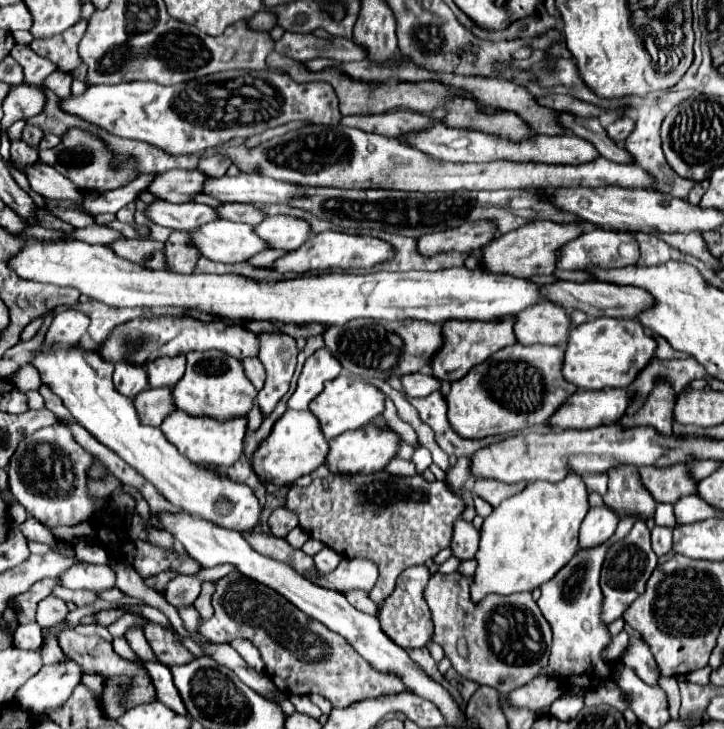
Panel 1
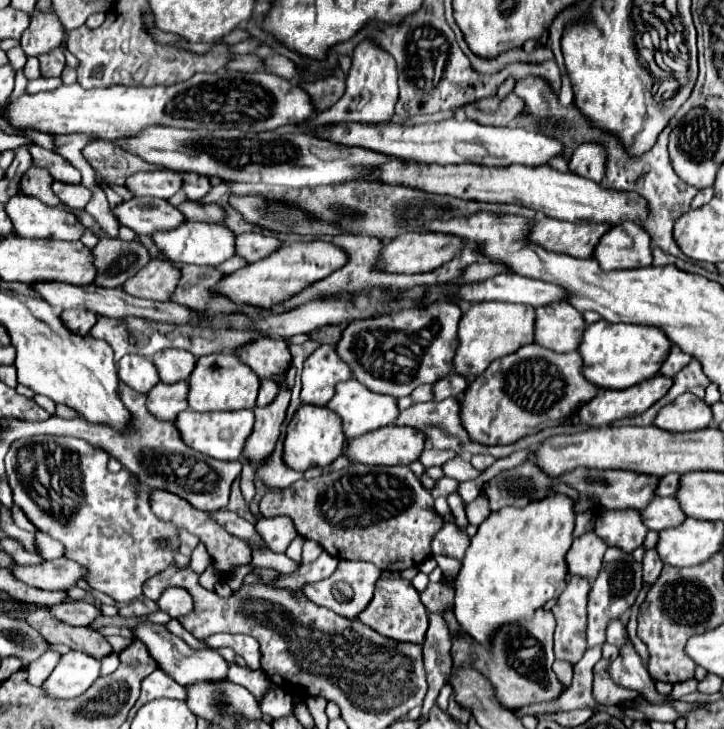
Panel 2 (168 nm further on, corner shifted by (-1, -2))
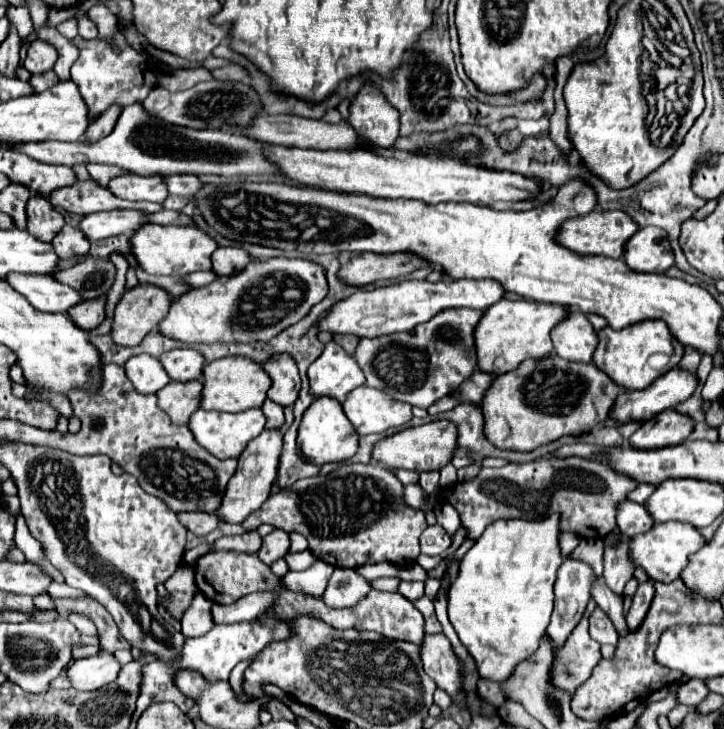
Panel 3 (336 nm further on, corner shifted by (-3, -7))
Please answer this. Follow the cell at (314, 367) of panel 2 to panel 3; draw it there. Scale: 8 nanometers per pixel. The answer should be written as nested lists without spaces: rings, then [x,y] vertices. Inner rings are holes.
[[[329,342],[323,354],[309,366],[309,382],[315,398],[331,396],[343,402],[351,390],[365,384],[365,376],[351,354]]]

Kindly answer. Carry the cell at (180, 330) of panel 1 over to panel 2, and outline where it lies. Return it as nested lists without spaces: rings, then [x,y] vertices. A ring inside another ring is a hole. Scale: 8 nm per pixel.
[[[257,337],[253,343],[241,345],[235,355],[239,361],[249,365],[259,377],[275,379],[289,369],[291,353],[283,339]]]

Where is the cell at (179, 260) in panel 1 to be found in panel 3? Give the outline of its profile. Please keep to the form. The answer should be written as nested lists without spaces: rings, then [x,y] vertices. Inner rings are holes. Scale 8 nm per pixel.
[[[149,284],[125,292],[113,314],[113,342],[117,346],[141,344],[141,340],[165,318],[169,300],[165,290]]]

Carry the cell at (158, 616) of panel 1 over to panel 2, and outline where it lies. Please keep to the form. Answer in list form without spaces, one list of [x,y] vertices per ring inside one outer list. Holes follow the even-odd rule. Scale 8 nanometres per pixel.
[[[229,663],[229,673],[227,673],[227,677],[229,677],[233,683],[239,683],[239,685],[251,689],[257,701],[261,699],[263,689],[267,689],[267,687],[263,687],[263,679],[267,679],[263,671],[251,671],[251,669],[241,667],[241,665],[237,665],[237,663]]]

